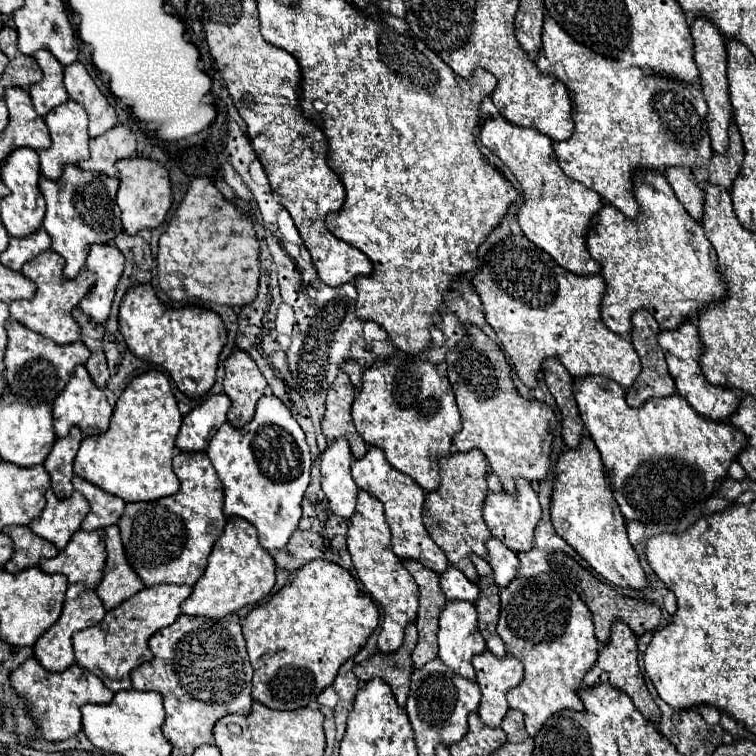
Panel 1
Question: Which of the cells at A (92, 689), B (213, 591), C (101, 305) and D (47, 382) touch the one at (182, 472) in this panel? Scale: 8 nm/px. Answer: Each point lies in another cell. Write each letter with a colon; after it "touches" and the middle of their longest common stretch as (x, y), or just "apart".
A: apart
B: touches (210, 553)
C: apart
D: apart

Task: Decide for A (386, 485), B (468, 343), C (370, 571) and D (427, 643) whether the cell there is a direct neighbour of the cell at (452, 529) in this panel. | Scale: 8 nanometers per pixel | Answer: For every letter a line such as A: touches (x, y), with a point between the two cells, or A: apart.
A: touches (429, 534)
B: touches (475, 449)
C: apart
D: apart

